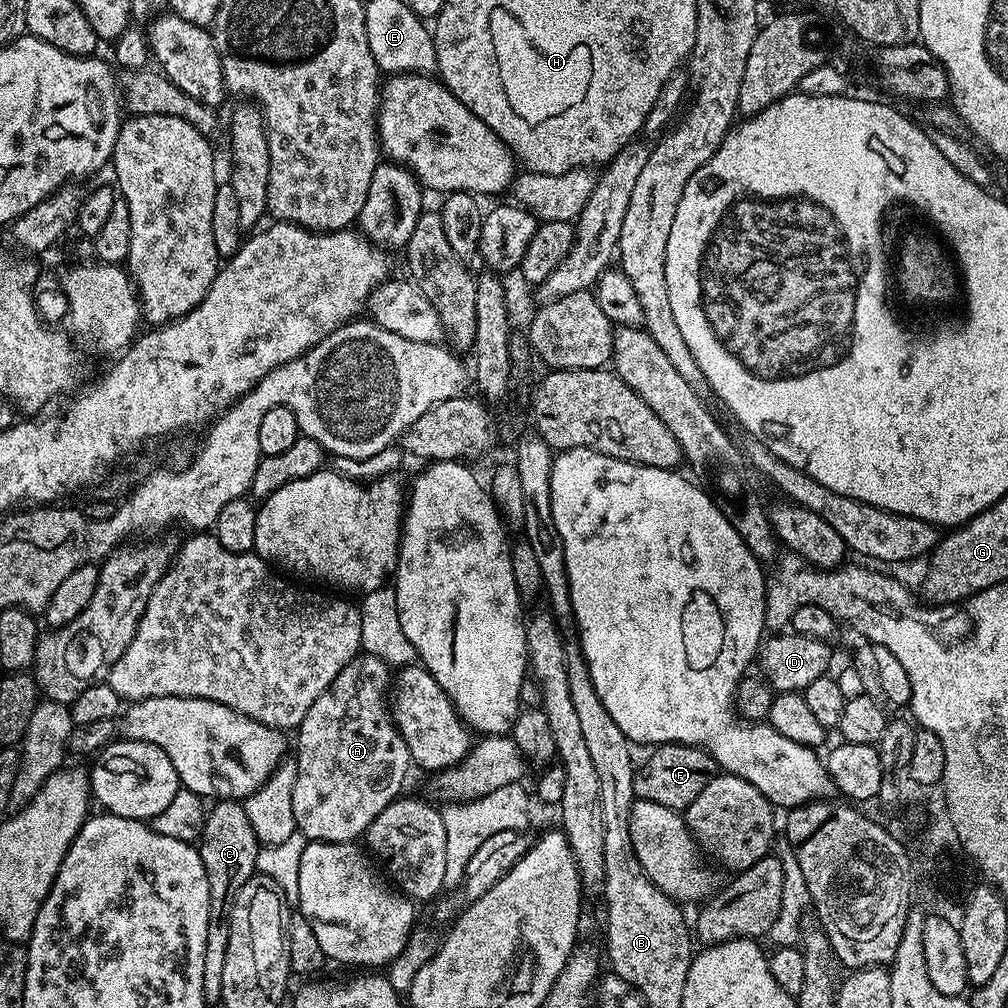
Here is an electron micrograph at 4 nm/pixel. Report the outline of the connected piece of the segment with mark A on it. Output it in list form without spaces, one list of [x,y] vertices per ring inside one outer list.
[[[358,654],[355,656],[345,668],[340,671],[334,678],[334,682],[328,689],[318,698],[314,698],[314,706],[310,706],[310,710],[306,710],[306,718],[302,718],[300,727],[295,733],[297,744],[294,759],[296,761],[296,777],[294,778],[294,822],[296,823],[297,833],[308,842],[319,842],[322,844],[347,844],[356,842],[367,833],[368,827],[374,822],[374,818],[378,818],[378,814],[382,814],[382,810],[386,810],[386,806],[392,803],[401,795],[400,792],[404,788],[404,779],[408,776],[408,768],[413,767],[412,755],[406,746],[406,742],[402,738],[402,734],[396,729],[396,722],[392,718],[389,701],[384,701],[384,691],[393,683],[394,676],[390,673],[390,665],[380,656]]]

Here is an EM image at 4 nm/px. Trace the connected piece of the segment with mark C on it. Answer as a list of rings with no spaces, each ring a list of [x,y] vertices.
[[[220,798],[216,805],[207,809],[204,826],[198,839],[202,866],[206,866],[206,878],[210,882],[210,922],[206,926],[206,958],[202,962],[202,990],[204,991],[205,1005],[214,1006],[220,1004],[220,991],[222,990],[222,970],[226,967],[226,946],[230,942],[230,914],[232,903],[242,890],[242,886],[257,871],[256,859],[260,856],[262,845],[254,834],[254,826],[250,826],[250,818],[246,816],[246,810],[240,800]]]

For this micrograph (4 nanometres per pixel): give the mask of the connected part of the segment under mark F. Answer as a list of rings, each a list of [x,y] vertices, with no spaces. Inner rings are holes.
[[[662,744],[651,749],[648,761],[639,765],[634,774],[634,794],[637,800],[646,802],[658,802],[658,806],[670,806],[677,810],[687,810],[690,802],[706,790],[706,782],[710,782],[718,774],[716,759],[708,753],[707,748],[701,748],[695,744]]]

